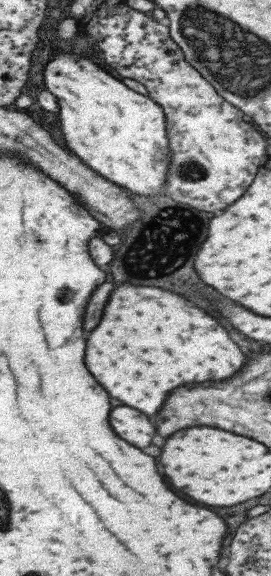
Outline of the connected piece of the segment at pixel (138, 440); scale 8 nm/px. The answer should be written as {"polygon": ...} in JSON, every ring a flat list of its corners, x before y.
{"polygon":[[127,405,113,409,113,429,117,429,121,437,141,449,149,447,153,443,153,437,157,435,157,429,153,427,151,419,139,409,131,409]]}

